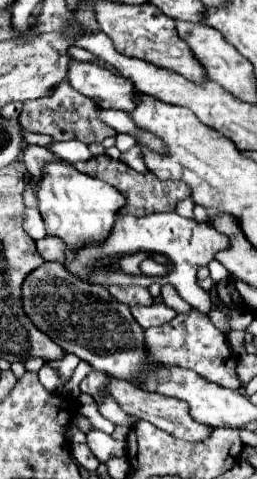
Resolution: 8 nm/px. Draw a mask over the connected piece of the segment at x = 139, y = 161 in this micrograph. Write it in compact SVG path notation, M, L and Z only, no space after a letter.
M131 147L129 151L121 153L121 159L125 163L129 163L133 169L137 169L139 173L147 173L149 169L145 167L145 161L143 161L143 155L141 155L141 149L139 147Z

